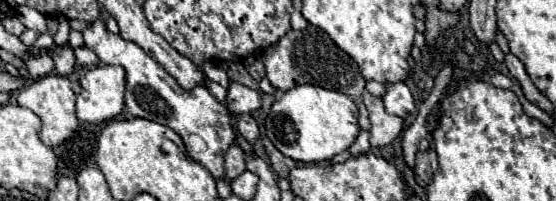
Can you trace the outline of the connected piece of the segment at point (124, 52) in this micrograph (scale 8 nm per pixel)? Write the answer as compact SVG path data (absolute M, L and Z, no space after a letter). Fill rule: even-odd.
M103 17L95 19L91 27L83 31L85 45L107 65L121 65L127 73L127 91L125 91L125 107L133 117L143 117L161 125L171 127L175 133L181 135L185 141L185 149L191 159L201 163L213 179L227 179L225 167L223 167L223 157L231 143L235 143L235 133L229 123L229 113L227 109L217 103L217 99L205 89L205 87L195 87L195 91L183 91L163 67L155 59L151 59L139 45L125 41L121 35L113 35L107 31ZM191 135L197 135L203 141L203 149L193 151L191 149Z

